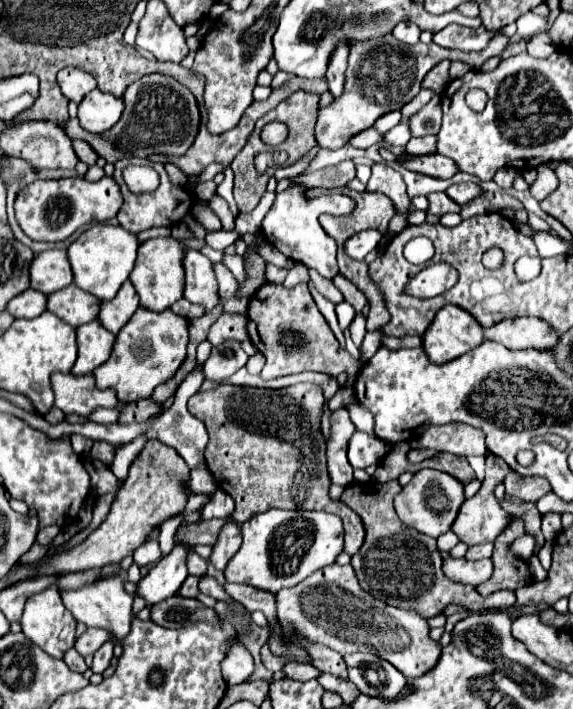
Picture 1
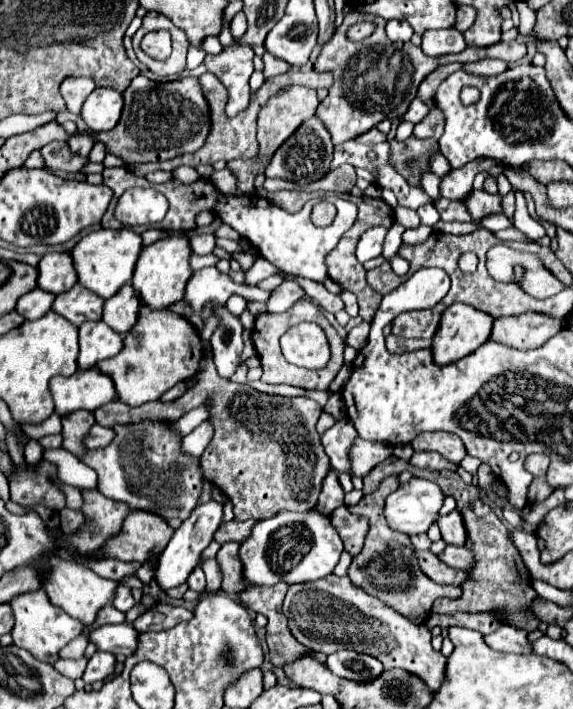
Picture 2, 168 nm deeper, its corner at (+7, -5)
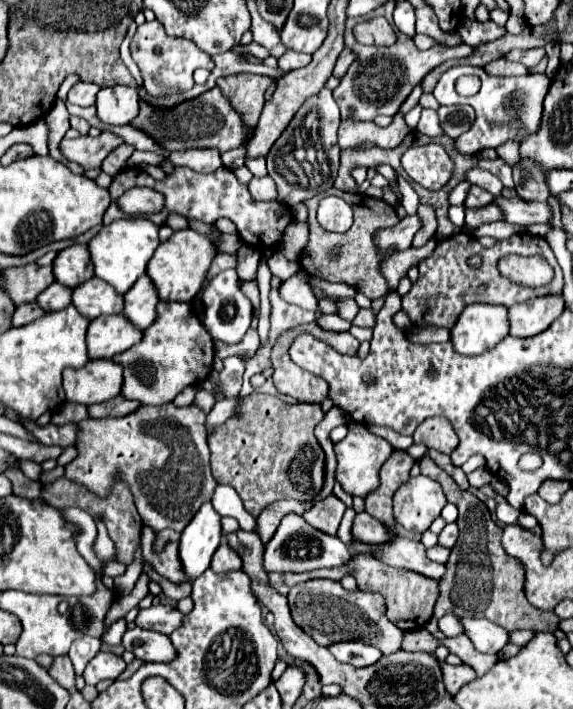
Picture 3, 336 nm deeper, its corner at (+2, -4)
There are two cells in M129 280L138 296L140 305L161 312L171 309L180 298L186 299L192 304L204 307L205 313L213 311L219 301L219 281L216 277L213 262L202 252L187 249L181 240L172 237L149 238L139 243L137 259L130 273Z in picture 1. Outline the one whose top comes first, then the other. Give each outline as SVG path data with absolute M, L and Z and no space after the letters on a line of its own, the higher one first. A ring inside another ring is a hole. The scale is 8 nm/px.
M172 237L149 238L139 243L136 263L129 280L132 281L140 297L142 307L161 312L171 309L173 304L183 298L185 288L183 258L185 258L186 251L187 248L182 241Z
M187 249L183 258L185 288L183 299L204 307L205 313L213 311L219 301L219 281L213 262L202 252Z

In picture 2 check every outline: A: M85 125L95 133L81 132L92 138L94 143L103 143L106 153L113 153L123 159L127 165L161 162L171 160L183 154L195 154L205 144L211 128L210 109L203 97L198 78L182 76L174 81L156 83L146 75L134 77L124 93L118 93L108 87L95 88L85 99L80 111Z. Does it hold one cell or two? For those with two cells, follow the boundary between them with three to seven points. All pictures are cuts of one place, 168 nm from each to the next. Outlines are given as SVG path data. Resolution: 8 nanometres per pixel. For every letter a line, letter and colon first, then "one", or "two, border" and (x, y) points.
A: two, border (122, 94), (123, 103), (117, 122), (109, 130), (95, 132)

